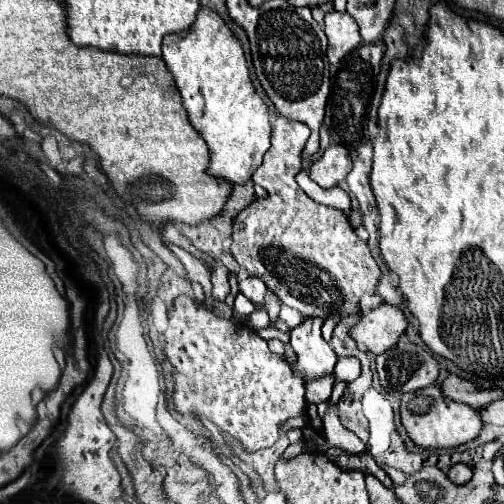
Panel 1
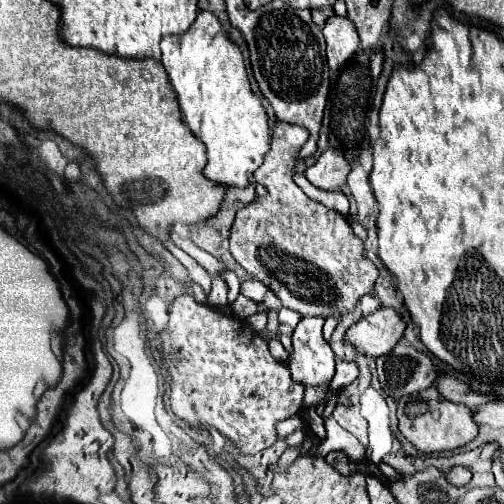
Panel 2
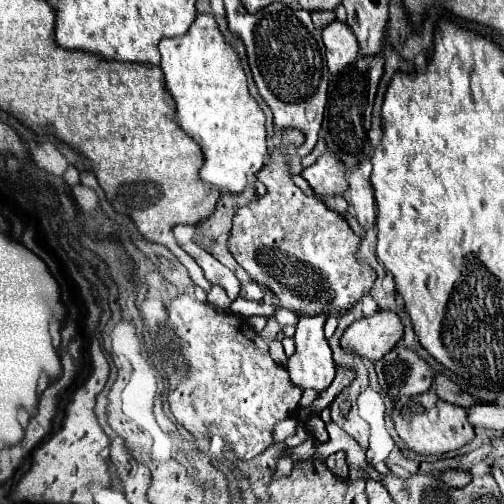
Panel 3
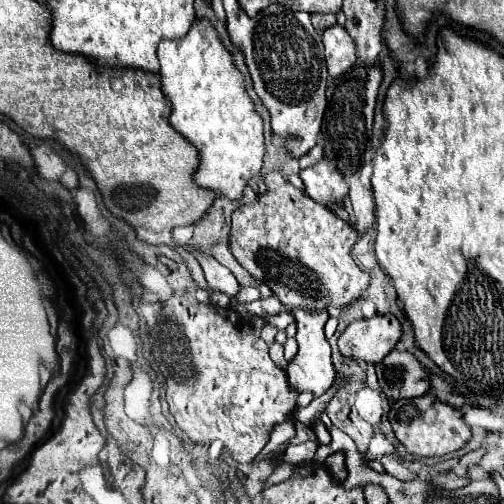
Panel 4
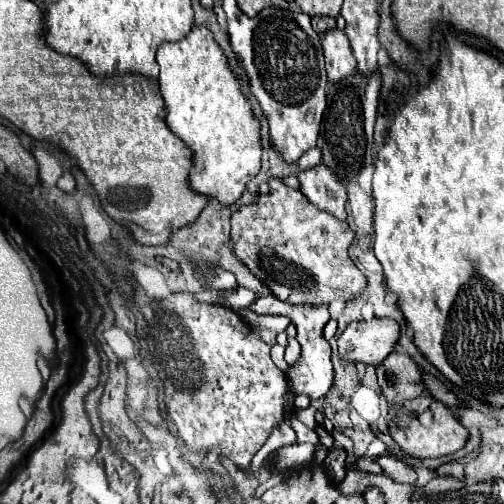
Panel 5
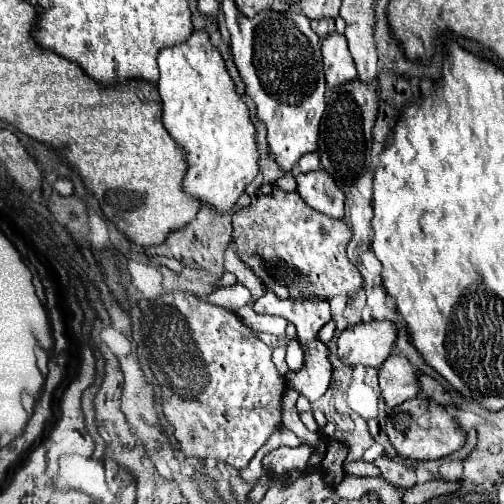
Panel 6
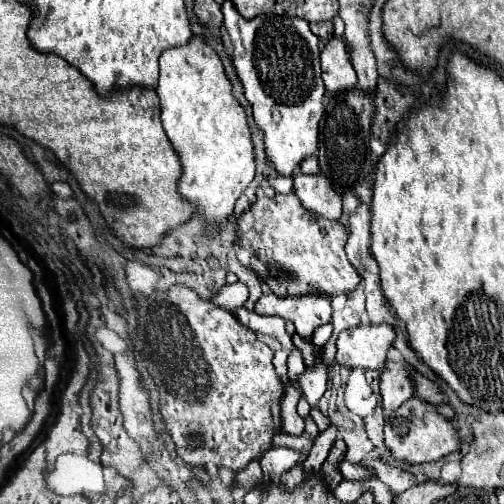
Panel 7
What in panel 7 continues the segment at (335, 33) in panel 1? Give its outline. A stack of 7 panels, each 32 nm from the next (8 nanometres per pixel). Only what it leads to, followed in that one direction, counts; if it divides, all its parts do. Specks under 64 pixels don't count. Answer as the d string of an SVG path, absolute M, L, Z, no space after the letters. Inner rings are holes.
M332 36L322 50L322 78L326 90L336 94L344 88L354 88L356 72L346 48L346 40Z

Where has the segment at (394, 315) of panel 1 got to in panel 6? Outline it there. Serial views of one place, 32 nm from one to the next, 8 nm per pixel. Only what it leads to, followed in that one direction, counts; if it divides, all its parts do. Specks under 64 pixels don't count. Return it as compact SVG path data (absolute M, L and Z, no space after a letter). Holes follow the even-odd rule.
M390 320L352 324L338 336L338 358L352 366L362 364L380 368L380 364L390 356L396 338L398 328Z

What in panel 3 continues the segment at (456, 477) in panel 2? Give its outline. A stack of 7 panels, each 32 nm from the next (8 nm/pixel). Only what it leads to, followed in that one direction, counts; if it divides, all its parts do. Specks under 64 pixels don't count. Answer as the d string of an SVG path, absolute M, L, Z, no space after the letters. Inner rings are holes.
M446 470L442 474L442 478L452 488L464 488L464 484L468 484L472 476L470 476L470 472L464 472L464 470Z

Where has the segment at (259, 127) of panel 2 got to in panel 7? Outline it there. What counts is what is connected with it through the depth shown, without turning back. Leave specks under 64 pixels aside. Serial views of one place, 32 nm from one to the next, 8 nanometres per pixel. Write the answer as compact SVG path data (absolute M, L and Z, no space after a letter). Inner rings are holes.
M202 34L192 36L186 46L168 48L160 54L160 82L156 92L160 96L162 126L172 146L180 154L184 166L178 190L188 202L192 202L198 208L200 214L206 216L210 226L216 226L232 214L236 200L246 190L246 186L254 180L256 154L254 154L252 130L248 126L246 112L232 94L232 84L224 72L220 56L206 44L206 38Z

